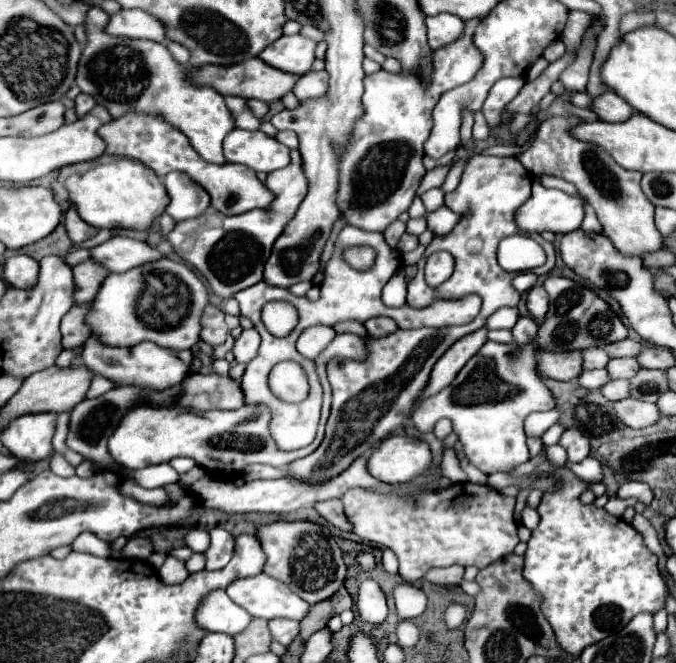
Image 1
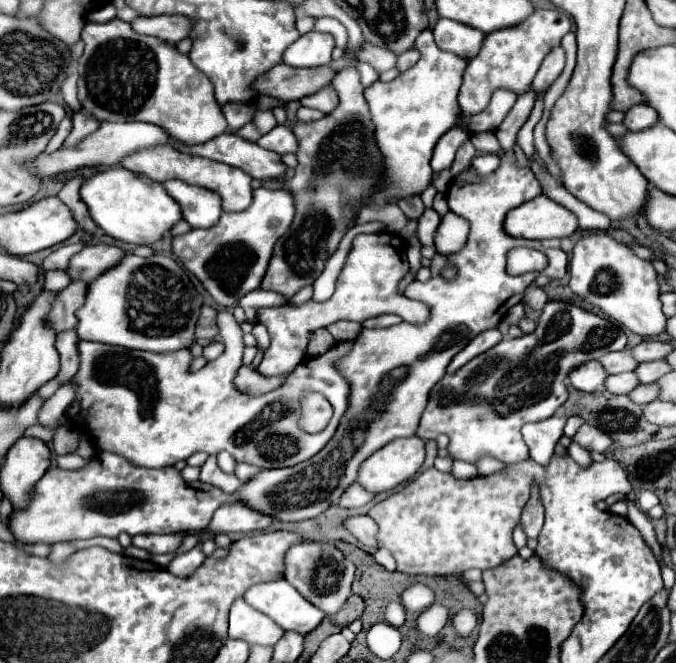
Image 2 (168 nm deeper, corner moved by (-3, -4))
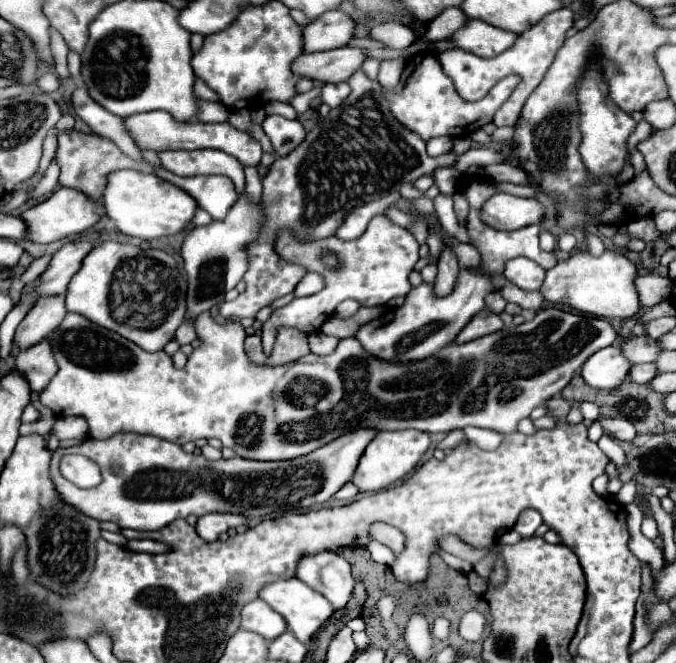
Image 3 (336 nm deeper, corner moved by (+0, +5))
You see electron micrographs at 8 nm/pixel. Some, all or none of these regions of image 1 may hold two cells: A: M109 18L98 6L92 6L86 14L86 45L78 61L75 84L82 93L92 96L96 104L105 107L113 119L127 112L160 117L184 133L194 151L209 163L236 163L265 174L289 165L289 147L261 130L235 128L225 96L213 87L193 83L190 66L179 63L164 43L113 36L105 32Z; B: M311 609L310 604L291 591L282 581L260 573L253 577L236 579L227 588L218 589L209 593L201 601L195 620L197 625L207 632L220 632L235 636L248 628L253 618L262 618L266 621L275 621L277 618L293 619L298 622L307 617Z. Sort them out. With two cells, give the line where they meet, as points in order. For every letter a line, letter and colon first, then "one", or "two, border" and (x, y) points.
A: two, border (235, 128), (222, 141), (223, 157), (226, 161)
B: two, border (225, 588), (226, 594), (253, 617)

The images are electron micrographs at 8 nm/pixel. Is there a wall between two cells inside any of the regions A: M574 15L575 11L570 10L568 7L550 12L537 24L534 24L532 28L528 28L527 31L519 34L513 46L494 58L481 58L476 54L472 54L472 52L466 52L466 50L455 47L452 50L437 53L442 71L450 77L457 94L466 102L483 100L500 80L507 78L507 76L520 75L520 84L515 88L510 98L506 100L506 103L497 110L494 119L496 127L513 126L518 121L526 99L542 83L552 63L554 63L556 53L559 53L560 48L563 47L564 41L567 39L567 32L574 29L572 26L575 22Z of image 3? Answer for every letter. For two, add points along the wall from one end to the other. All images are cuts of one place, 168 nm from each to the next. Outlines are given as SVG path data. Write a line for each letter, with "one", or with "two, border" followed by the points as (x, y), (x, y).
A: one

